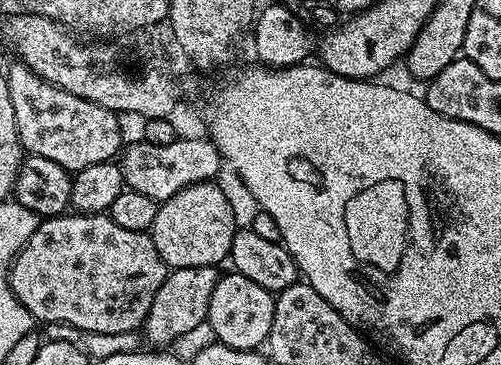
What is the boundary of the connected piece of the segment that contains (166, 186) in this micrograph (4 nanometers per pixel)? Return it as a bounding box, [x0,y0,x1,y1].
[121,137,224,203]

